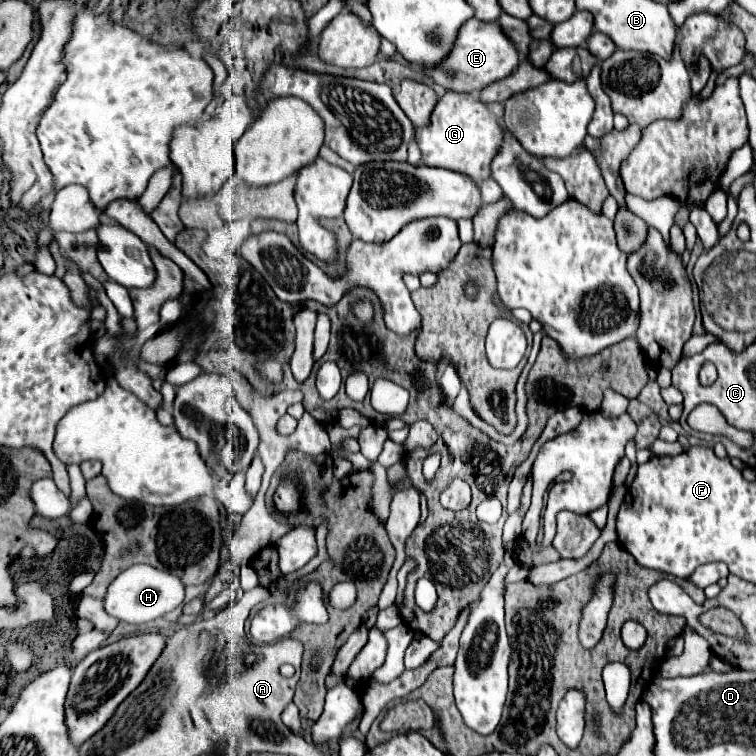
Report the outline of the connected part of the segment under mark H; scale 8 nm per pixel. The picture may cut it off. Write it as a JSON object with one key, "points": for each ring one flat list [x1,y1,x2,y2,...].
{"points":[[133,564,127,570,123,570,109,586,105,612,109,616,115,616,121,622,129,624,143,624,155,618,165,616,167,612,173,612,185,598,185,588,177,576,167,576,167,572,151,568,147,564]]}

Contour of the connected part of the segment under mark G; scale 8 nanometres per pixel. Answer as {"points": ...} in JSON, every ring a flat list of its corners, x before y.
{"points":[[445,92,431,114,431,124,417,130,415,140,423,152,423,162,427,162,427,166,447,168,469,176,473,182,481,182,491,176,491,160,499,152,503,136,503,104,483,104,471,94]]}

